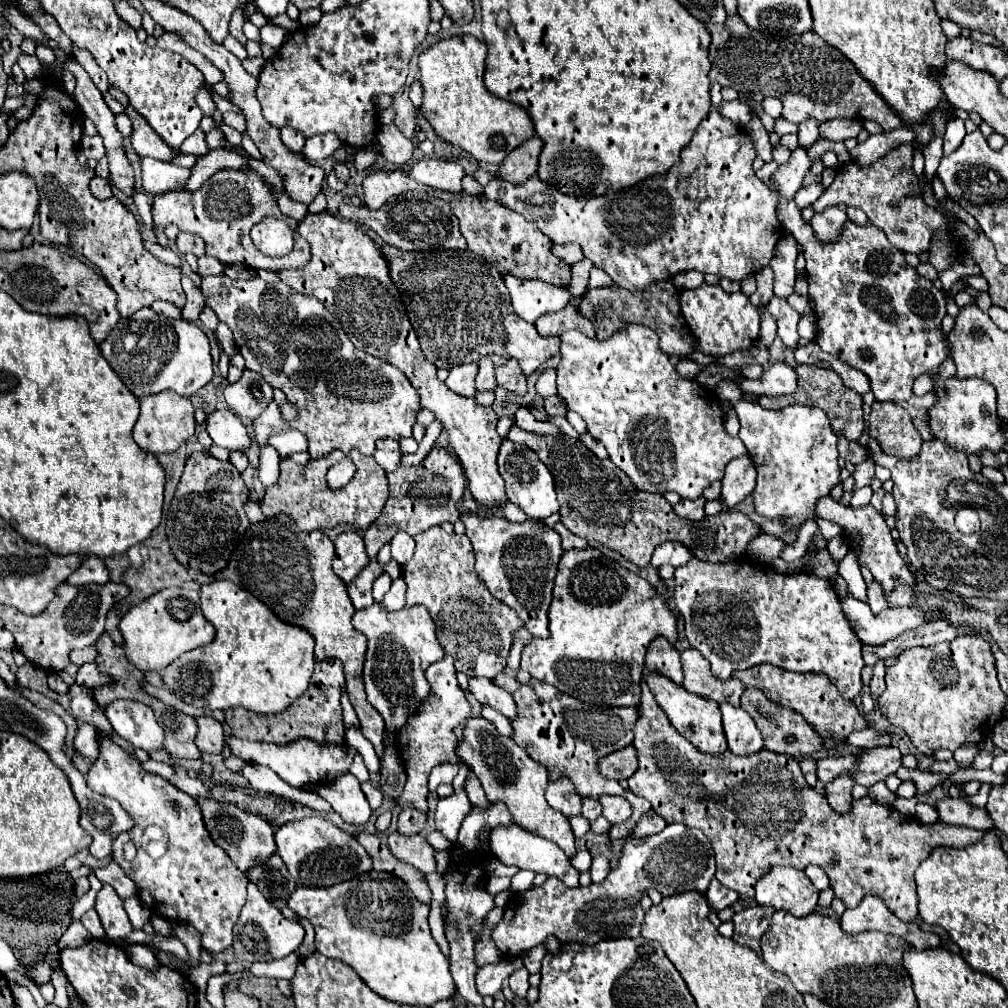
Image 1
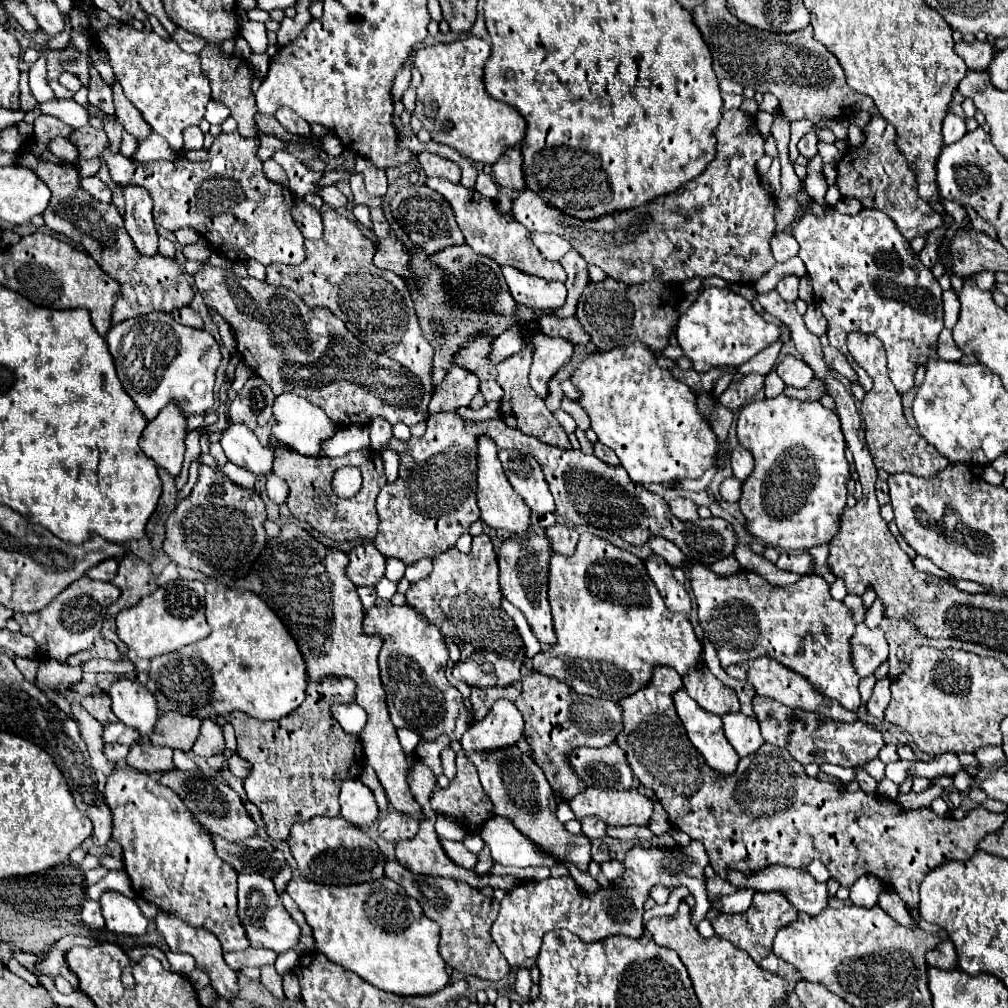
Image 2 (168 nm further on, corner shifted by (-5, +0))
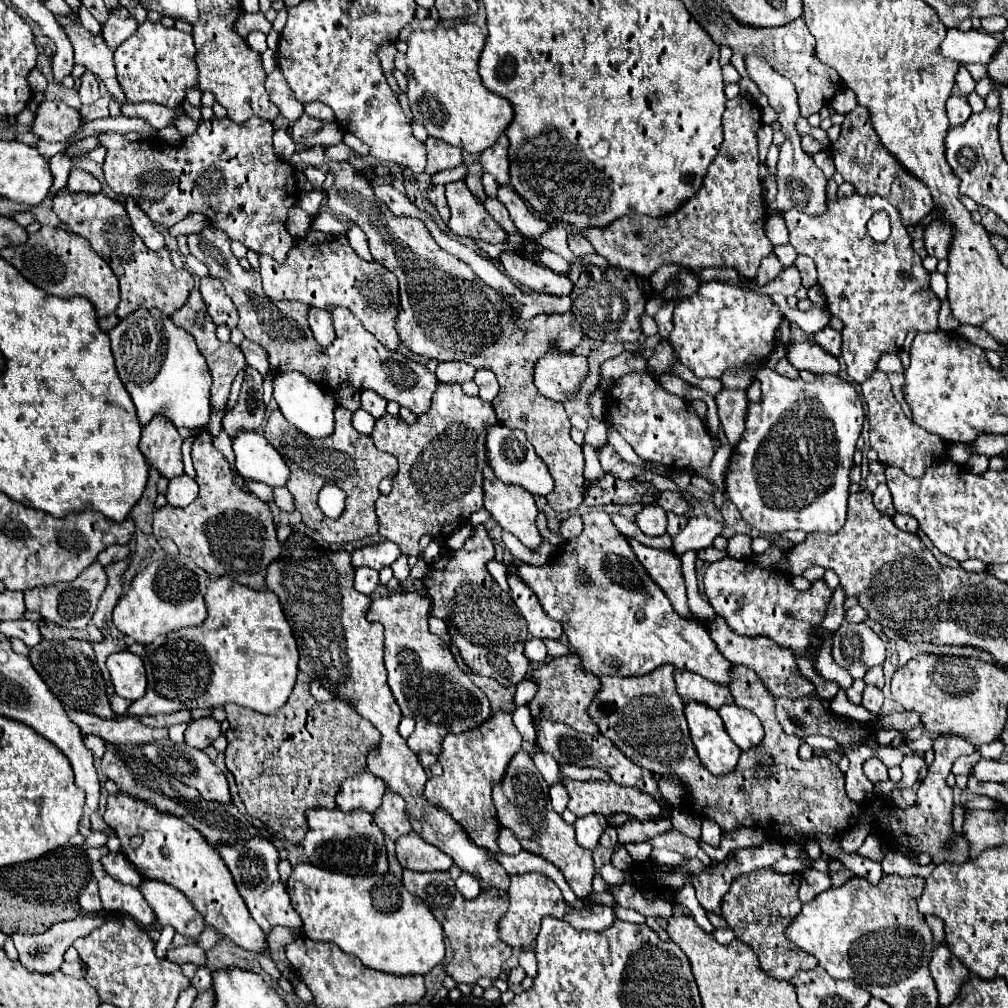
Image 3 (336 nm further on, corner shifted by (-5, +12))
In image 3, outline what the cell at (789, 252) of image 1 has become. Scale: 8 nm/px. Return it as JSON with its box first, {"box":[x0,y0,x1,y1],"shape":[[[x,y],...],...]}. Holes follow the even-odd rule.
{"box":[747,266,800,296],"shape":[[[788,266],[766,286],[758,286],[750,279],[747,279],[747,286],[760,295],[772,295],[780,292],[784,296],[792,296],[800,288],[800,274],[798,274],[796,266]]]}

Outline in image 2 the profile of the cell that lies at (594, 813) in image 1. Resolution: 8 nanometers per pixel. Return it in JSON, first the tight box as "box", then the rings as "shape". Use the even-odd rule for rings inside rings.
{"box":[580,816,606,838],"shape":[[[584,816],[580,824],[582,824],[582,834],[588,838],[602,838],[606,834],[606,824],[602,824],[598,816]]]}

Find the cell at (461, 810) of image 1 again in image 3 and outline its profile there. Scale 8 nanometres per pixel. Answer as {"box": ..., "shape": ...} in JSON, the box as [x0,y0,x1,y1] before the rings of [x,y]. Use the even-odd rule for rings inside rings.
{"box":[494,850,586,908],"shape":[[[522,850],[520,854],[516,854],[516,856],[508,856],[508,854],[494,854],[494,858],[508,870],[508,874],[522,874],[522,872],[540,872],[540,874],[546,874],[546,876],[550,876],[554,882],[556,882],[556,886],[562,890],[562,896],[564,896],[564,900],[566,902],[570,902],[574,908],[586,908],[584,906],[584,902],[582,900],[578,900],[574,894],[572,894],[572,890],[570,890],[570,886],[566,884],[566,880],[564,880],[564,876],[562,876],[562,872],[560,870],[556,870],[554,868],[554,864],[550,864],[548,860],[542,860],[540,856],[534,856],[534,854],[528,854],[526,850]]]}

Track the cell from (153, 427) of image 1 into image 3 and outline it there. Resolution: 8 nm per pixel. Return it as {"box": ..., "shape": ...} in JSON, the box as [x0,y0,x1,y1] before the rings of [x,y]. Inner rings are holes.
{"box":[140,416,184,480],"shape":[[[154,416],[154,420],[142,428],[140,450],[148,466],[156,468],[166,480],[184,474],[180,446],[182,438],[178,430],[164,416]]]}

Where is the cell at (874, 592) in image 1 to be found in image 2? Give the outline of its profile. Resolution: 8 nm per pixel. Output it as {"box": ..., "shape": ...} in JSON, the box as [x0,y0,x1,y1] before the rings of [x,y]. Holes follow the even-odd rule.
{"box":[866,598,884,628],"shape":[[[876,598],[874,600],[874,604],[868,608],[868,612],[866,612],[866,626],[870,626],[870,628],[876,628],[878,624],[880,624],[880,620],[884,618],[884,606],[882,606],[882,600],[880,598]]]}

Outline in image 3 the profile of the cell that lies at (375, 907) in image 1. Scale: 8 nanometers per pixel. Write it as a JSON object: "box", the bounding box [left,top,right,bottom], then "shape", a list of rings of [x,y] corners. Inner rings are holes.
{"box":[288,864,444,974],"shape":[[[296,864],[288,878],[288,892],[294,908],[304,920],[304,932],[308,938],[334,942],[342,952],[356,956],[366,968],[388,974],[426,974],[444,958],[442,926],[434,920],[424,902],[412,896],[390,872],[384,876],[346,876],[316,868],[312,864]]]}

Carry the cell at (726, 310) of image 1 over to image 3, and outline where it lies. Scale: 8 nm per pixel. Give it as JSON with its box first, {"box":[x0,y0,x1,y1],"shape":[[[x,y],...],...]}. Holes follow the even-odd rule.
{"box":[668,280,782,378],"shape":[[[718,280],[702,282],[700,290],[688,298],[682,298],[674,308],[674,328],[668,336],[670,346],[674,348],[678,360],[694,372],[696,378],[722,378],[726,372],[746,370],[752,364],[764,364],[768,354],[776,346],[776,330],[782,322],[782,314],[778,304],[772,302],[770,296],[760,296],[746,288],[724,284]]]}

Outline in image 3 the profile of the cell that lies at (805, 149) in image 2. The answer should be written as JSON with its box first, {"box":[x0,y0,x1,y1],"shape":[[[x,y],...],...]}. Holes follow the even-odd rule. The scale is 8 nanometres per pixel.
{"box":[802,136,824,156],"shape":[[[802,136],[802,150],[804,150],[808,156],[814,156],[814,154],[818,154],[818,152],[824,152],[824,146],[822,146],[818,140],[814,140],[812,136]]]}

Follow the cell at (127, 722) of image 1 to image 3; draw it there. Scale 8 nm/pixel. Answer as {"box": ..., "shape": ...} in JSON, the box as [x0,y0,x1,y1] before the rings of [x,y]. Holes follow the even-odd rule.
{"box":[108,650,146,700],"shape":[[[122,650],[108,656],[108,670],[112,676],[112,684],[118,696],[128,700],[138,700],[146,692],[146,672],[140,656]]]}

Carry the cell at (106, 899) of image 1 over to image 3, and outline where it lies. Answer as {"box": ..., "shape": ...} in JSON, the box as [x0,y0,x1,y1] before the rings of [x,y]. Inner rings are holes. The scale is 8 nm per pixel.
{"box":[92,864,156,926],"shape":[[[96,864],[92,870],[94,870],[94,878],[98,880],[100,900],[106,912],[122,912],[144,926],[154,924],[156,916],[152,908],[144,902],[142,894],[138,894],[138,888],[114,880],[100,864]]]}

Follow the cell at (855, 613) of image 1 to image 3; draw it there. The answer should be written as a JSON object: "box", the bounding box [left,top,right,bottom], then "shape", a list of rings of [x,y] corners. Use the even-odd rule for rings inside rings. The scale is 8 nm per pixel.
{"box":[832,622,886,680],"shape":[[[844,622],[834,632],[832,658],[850,672],[852,680],[860,680],[868,668],[886,660],[886,646],[866,624]]]}

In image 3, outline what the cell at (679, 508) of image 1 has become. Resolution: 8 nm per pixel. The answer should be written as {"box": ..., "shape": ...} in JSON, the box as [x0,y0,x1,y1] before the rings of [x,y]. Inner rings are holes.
{"box":[658,490,688,514],"shape":[[[666,490],[658,496],[658,504],[666,510],[666,512],[674,512],[674,514],[686,514],[688,512],[688,506],[684,502],[684,498],[678,494],[678,492],[672,492],[672,490]]]}

